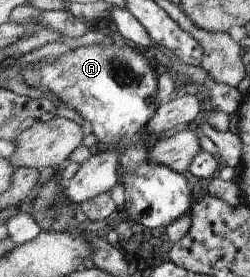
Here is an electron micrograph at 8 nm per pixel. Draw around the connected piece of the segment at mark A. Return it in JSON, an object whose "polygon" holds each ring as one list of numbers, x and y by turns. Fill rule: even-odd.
{"polygon":[[114,43,111,46,95,44,75,48,57,57,57,59,51,58,50,55,38,61,30,57,22,58,21,60,24,61,26,67,22,74,16,76,16,79,18,80,19,76,23,75,27,85,31,85,31,87,35,87,43,93,45,91,53,92,69,108,77,111,75,116,83,117,91,123,92,133,99,141,99,148,115,148,120,153,119,183,124,187,124,206,129,217,145,225,145,227,155,229,155,227,167,227,182,215,190,215,189,211,194,203,193,187,189,185,184,174,177,173,167,166,152,164,148,159,149,150,143,142,149,135,144,133,147,121,159,107,156,101,158,75,147,59,144,59,143,51,130,44,122,48,115,46]]}

